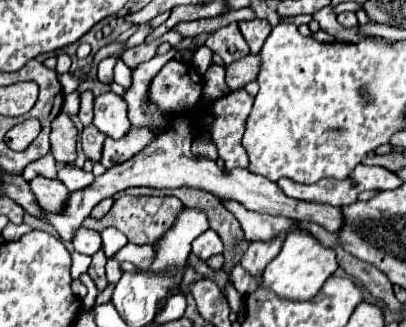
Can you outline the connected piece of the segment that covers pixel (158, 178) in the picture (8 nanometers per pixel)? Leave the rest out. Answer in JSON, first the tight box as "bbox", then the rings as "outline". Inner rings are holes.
{"bbox":[43,116,341,240],"outline":[[[185,116],[175,118],[169,132],[153,140],[143,152],[133,156],[131,160],[117,164],[117,168],[109,168],[105,174],[97,176],[89,188],[81,188],[77,192],[69,194],[69,200],[65,200],[65,208],[61,212],[45,212],[43,218],[59,232],[63,240],[71,240],[73,232],[77,226],[83,224],[83,220],[91,214],[93,206],[99,204],[103,198],[111,198],[113,194],[129,188],[129,186],[149,186],[149,188],[199,188],[205,192],[215,194],[221,200],[235,200],[243,204],[247,210],[259,212],[259,214],[269,214],[271,216],[285,216],[293,220],[305,220],[305,222],[315,222],[323,226],[329,232],[337,232],[341,228],[341,208],[333,208],[327,204],[317,204],[317,202],[303,202],[303,200],[293,200],[281,192],[281,188],[265,180],[259,174],[253,174],[249,170],[225,170],[219,168],[213,160],[207,160],[205,156],[193,156],[191,154],[191,140],[193,140],[193,124],[189,120],[183,120]]]}

